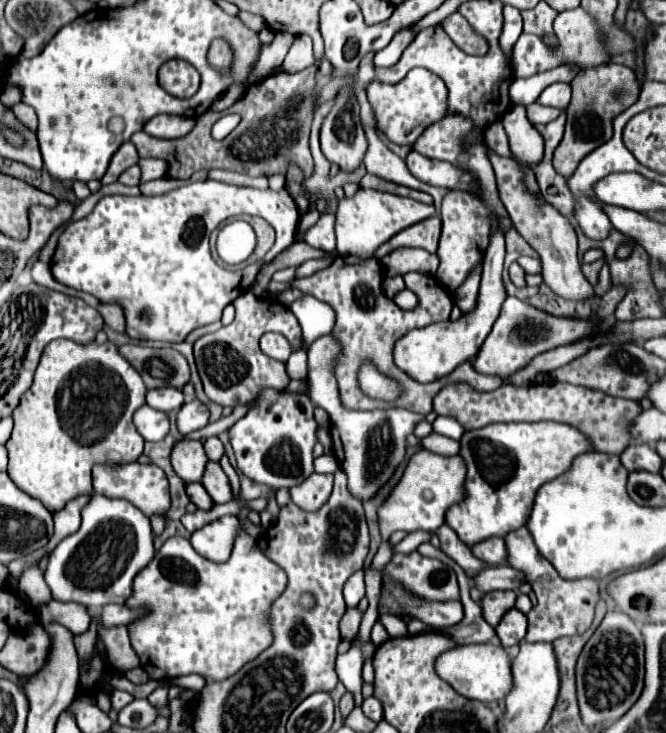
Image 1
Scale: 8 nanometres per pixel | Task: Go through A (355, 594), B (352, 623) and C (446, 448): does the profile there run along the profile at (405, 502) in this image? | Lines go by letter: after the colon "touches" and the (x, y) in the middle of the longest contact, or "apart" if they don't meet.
A: touches (364, 585)
B: touches (360, 622)
C: touches (437, 452)

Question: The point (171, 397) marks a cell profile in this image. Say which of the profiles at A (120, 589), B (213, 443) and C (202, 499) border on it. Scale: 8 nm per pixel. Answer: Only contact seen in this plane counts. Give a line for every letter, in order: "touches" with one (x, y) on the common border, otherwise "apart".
A: apart
B: apart
C: apart

